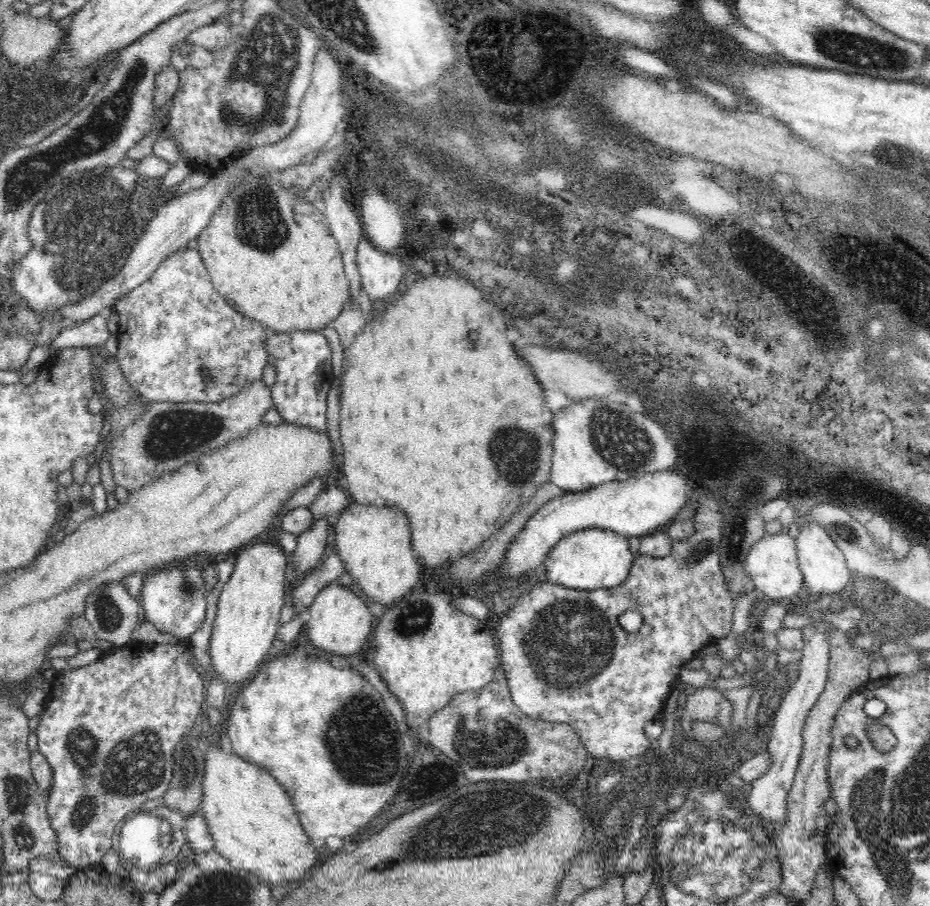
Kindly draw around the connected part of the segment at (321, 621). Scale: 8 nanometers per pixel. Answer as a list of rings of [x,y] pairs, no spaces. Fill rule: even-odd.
[[[326,586],[310,604],[306,617],[306,626],[310,642],[320,652],[332,652],[336,656],[352,656],[360,652],[372,632],[372,614],[369,607],[354,592],[344,586]]]

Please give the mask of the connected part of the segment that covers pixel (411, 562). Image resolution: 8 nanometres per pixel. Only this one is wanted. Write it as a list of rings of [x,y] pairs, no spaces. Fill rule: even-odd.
[[[352,502],[335,520],[334,526],[336,542],[333,550],[370,602],[390,607],[413,592],[422,569],[412,549],[412,530],[408,526],[408,518],[404,518],[402,510],[374,508],[370,504]]]

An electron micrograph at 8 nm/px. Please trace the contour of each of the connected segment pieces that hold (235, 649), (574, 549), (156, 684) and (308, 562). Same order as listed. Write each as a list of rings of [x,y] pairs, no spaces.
[[[259,538],[251,542],[249,548],[238,556],[230,581],[222,588],[207,652],[214,672],[227,686],[240,684],[240,682],[246,685],[274,652],[272,642],[280,626],[278,619],[280,610],[284,606],[284,593],[286,592],[286,575],[284,575],[286,574],[286,559],[287,556],[282,548],[265,538]]]
[[[587,529],[560,540],[546,558],[545,569],[549,584],[556,582],[576,590],[612,589],[624,583],[636,555],[630,552],[628,538],[609,529]]]
[[[185,641],[176,642],[177,644],[164,643],[160,645],[157,642],[152,644],[135,642],[129,643],[120,649],[113,648],[93,664],[72,669],[64,675],[58,672],[50,682],[51,688],[47,693],[44,710],[35,732],[38,737],[39,751],[48,759],[53,772],[52,784],[49,786],[50,790],[47,793],[47,815],[49,816],[51,828],[56,831],[59,858],[75,869],[88,868],[88,866],[96,868],[96,864],[101,864],[102,856],[111,849],[114,828],[122,820],[124,821],[133,815],[144,802],[164,799],[173,777],[174,749],[178,741],[185,734],[190,733],[192,726],[194,726],[194,720],[200,712],[200,706],[206,700],[207,681],[204,672],[198,667],[194,653],[192,653],[192,645]]]
[[[314,516],[312,528],[304,530],[298,536],[298,546],[294,553],[293,563],[299,578],[310,574],[319,566],[328,553],[328,526],[331,522],[324,516]]]

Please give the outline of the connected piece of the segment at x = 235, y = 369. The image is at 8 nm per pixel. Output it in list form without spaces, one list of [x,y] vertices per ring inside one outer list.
[[[195,245],[168,255],[144,284],[115,302],[114,311],[120,319],[115,361],[136,394],[146,401],[220,402],[264,376],[268,360],[264,346],[269,331],[259,322],[234,310],[220,296]]]

